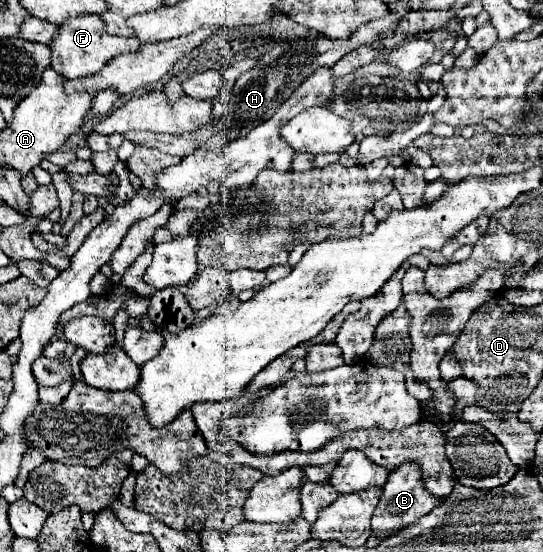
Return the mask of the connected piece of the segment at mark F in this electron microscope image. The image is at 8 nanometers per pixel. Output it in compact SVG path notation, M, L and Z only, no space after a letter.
M80 16L66 20L62 24L62 32L50 42L50 48L52 48L52 68L68 80L94 76L104 68L104 64L108 64L108 60L114 60L120 54L140 52L140 44L136 38L118 38L108 34L100 16Z

